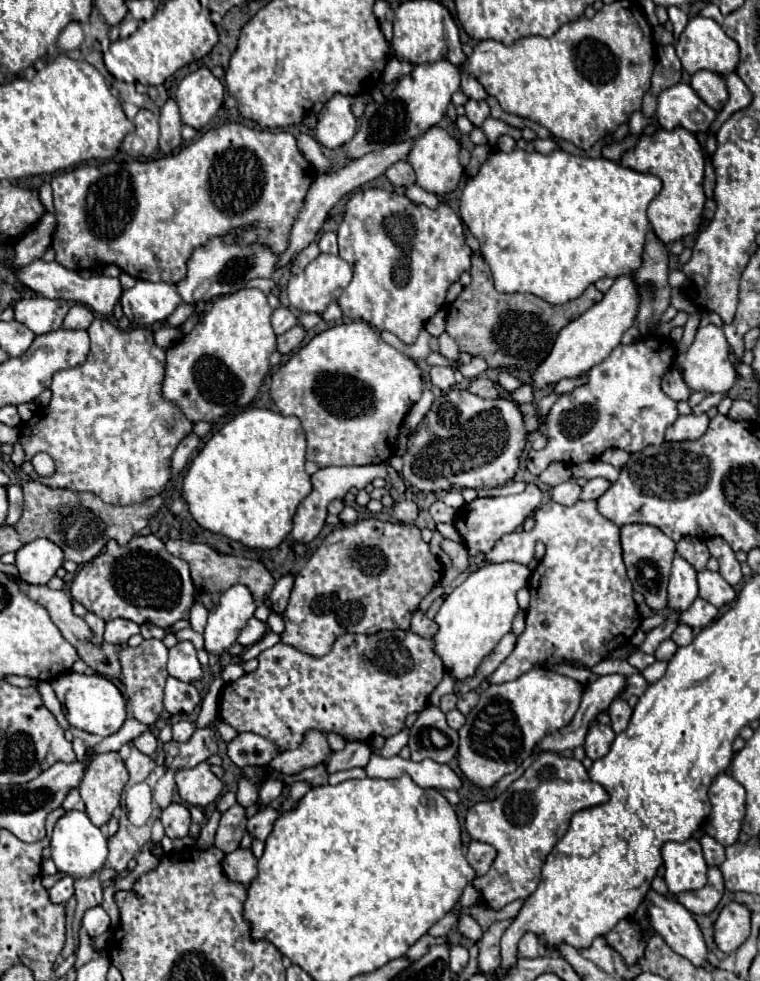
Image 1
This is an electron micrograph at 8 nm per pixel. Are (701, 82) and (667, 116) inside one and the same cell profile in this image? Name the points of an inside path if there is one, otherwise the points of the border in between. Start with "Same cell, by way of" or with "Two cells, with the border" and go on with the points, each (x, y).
Two cells, with the border (688, 82), (696, 91), (696, 94), (717, 113)

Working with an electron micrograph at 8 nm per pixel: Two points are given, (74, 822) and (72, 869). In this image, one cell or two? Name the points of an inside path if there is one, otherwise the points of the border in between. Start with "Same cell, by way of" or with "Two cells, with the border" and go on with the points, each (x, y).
Same cell, by way of (74, 868)

